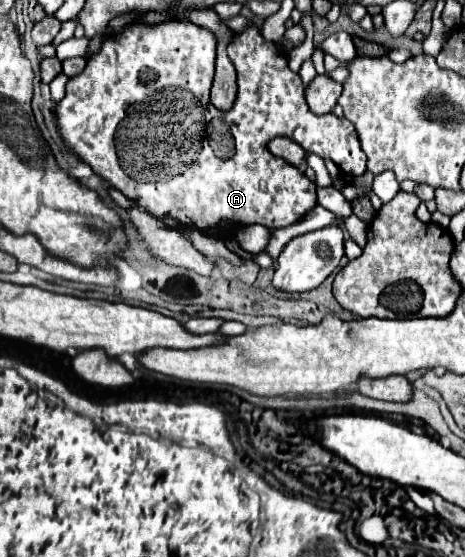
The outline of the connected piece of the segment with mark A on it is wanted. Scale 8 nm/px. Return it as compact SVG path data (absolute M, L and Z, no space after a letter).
M187 20L127 24L119 36L103 40L99 52L87 58L85 70L67 82L65 98L55 104L55 122L65 148L153 216L169 216L177 224L201 232L219 230L225 240L249 224L263 224L271 230L287 228L317 206L315 182L267 150L267 142L273 138L291 138L309 152L333 160L349 176L365 172L367 158L353 124L335 114L313 114L305 102L299 74L287 64L285 50L265 40L255 28L237 33L235 42L227 48L237 70L239 88L233 110L217 110L209 100L215 74L215 46L217 42L207 28Z

